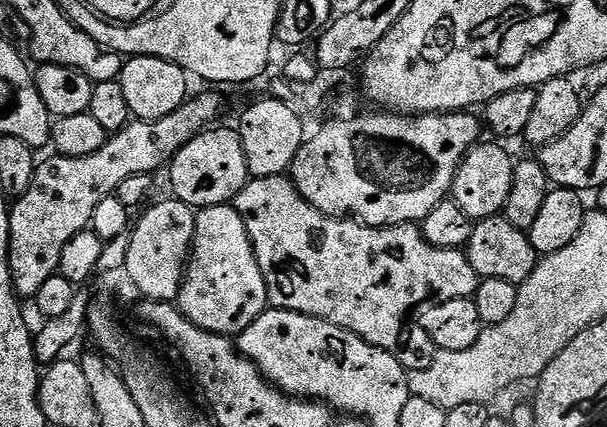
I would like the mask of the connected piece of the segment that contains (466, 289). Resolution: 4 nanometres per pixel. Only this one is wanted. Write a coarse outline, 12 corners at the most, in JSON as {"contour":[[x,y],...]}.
{"contour":[[281,174],[235,197],[267,300],[408,372],[419,314],[474,298],[462,249],[330,218]]}

